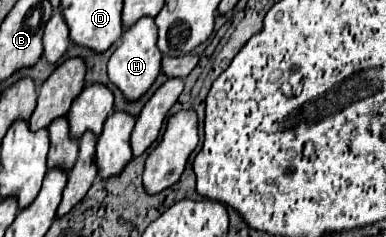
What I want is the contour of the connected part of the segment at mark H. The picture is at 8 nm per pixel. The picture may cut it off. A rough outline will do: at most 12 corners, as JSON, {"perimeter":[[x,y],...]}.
{"perimeter":[[143,16],[111,54],[109,80],[135,100],[161,70],[155,20]]}

